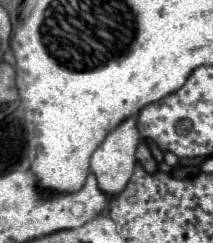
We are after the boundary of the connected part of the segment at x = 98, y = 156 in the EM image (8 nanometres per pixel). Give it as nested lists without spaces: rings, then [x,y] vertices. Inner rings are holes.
[[[128,118],[118,128],[114,128],[92,154],[90,172],[96,176],[98,188],[106,196],[118,196],[132,178],[132,172],[136,168],[134,152],[138,140],[140,134],[136,128],[136,120]]]

